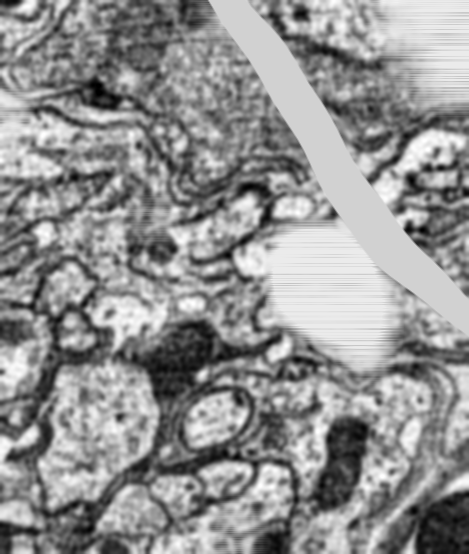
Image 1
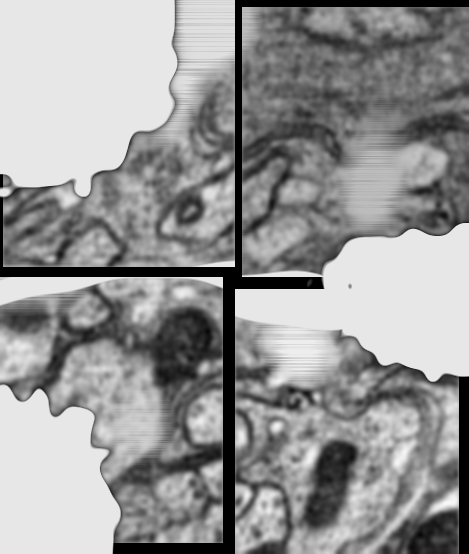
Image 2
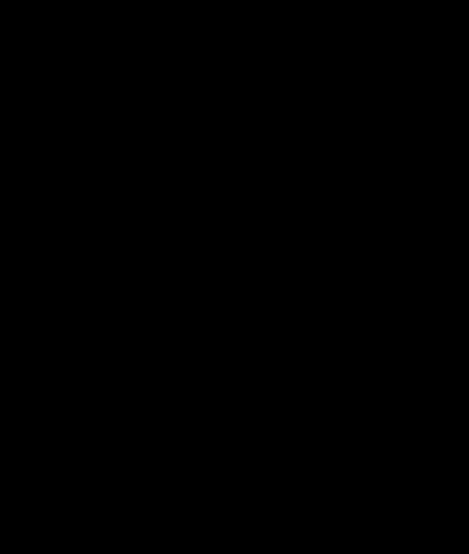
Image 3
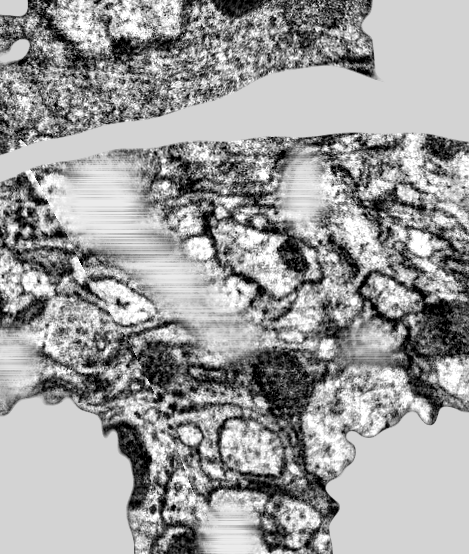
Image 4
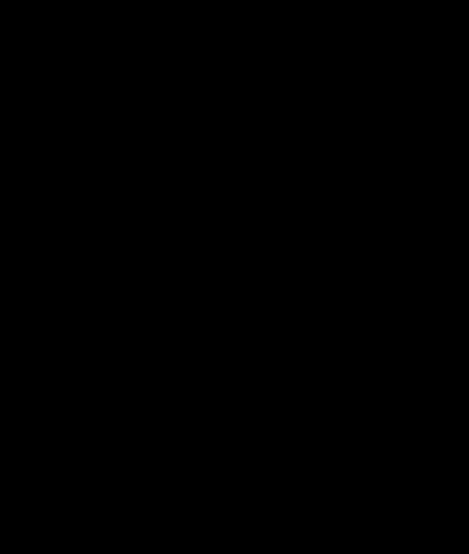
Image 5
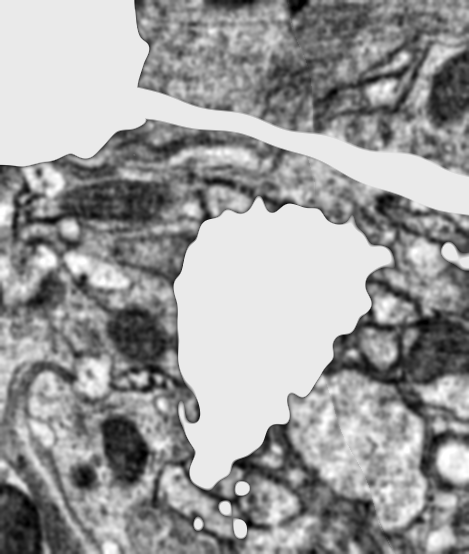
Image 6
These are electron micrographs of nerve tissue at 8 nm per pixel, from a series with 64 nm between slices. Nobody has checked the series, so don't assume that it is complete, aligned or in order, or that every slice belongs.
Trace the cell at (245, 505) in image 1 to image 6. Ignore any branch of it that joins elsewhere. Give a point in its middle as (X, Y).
(185, 496)

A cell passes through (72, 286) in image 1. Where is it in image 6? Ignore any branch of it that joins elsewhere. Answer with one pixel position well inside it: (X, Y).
(386, 309)

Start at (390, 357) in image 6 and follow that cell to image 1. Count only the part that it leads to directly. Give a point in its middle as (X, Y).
(74, 334)

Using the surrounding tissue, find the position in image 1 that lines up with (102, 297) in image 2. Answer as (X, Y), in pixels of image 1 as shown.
(88, 322)

